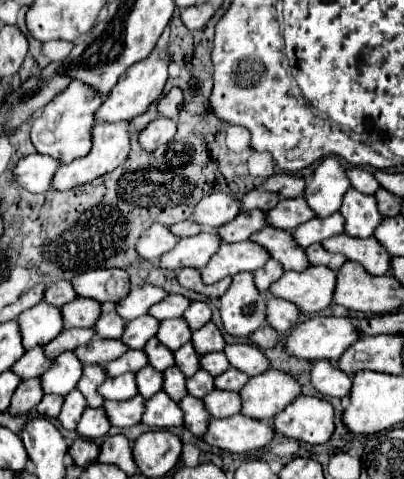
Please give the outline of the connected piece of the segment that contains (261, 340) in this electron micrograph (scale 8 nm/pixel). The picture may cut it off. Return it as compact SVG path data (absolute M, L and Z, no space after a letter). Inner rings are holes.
M268 325L256 329L252 335L250 335L250 341L260 347L260 349L268 349L268 347L274 347L276 341L278 341L278 333L272 333L272 329L268 329Z

